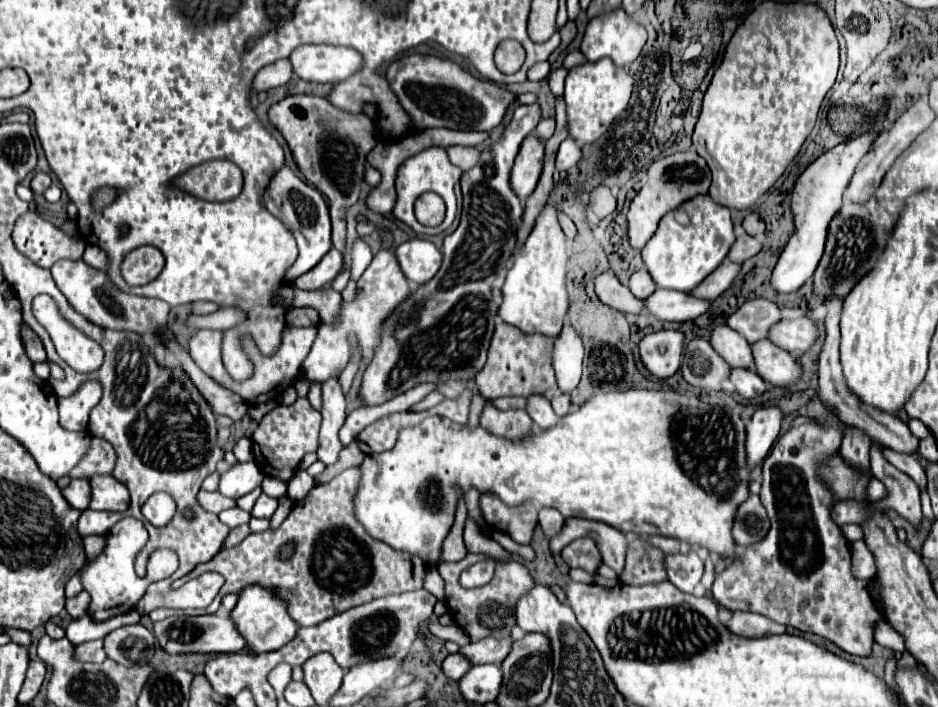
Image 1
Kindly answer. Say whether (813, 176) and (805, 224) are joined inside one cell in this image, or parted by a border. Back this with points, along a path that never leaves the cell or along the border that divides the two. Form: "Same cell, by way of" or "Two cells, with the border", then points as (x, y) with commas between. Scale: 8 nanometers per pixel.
Same cell, by way of (815, 201)

